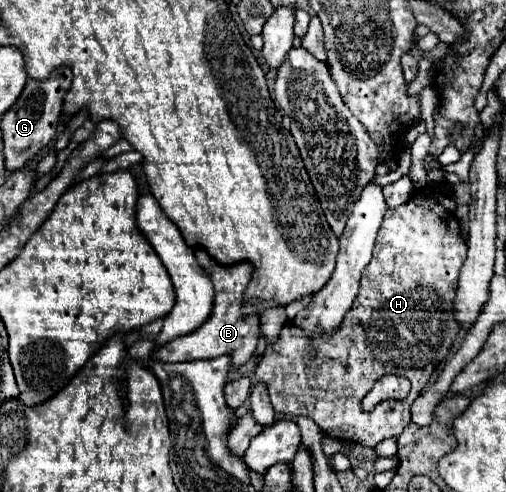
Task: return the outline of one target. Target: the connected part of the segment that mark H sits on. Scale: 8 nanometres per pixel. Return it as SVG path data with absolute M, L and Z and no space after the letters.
M427 190L417 192L399 208L389 208L379 228L373 258L363 270L359 296L355 298L353 308L347 312L341 328L331 336L325 334L309 340L301 328L289 326L283 328L279 340L265 350L255 376L267 384L275 412L289 418L307 416L327 436L341 442L357 442L365 448L373 448L373 440L399 436L403 430L365 430L367 414L363 414L361 400L377 378L385 374L399 374L411 380L413 388L407 400L413 402L415 396L419 396L427 386L435 368L449 356L451 344L459 332L459 324L453 316L453 298L465 254L467 244L461 238L459 222L449 210L439 206L435 196L427 194Z

